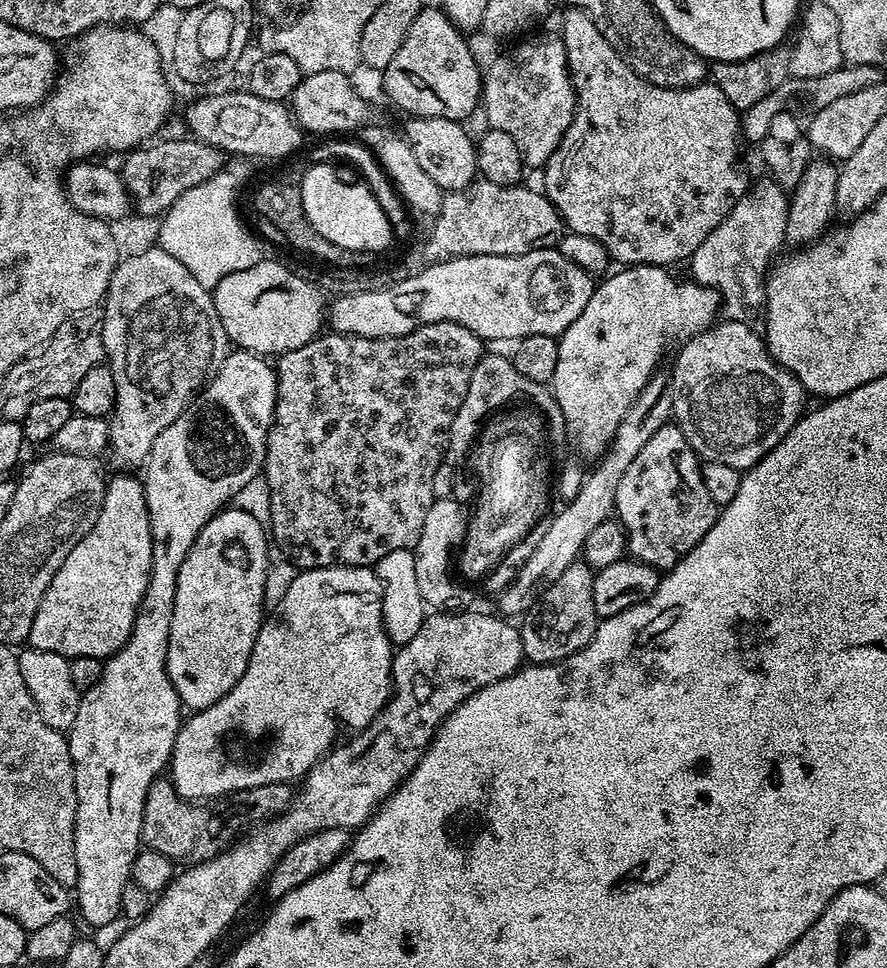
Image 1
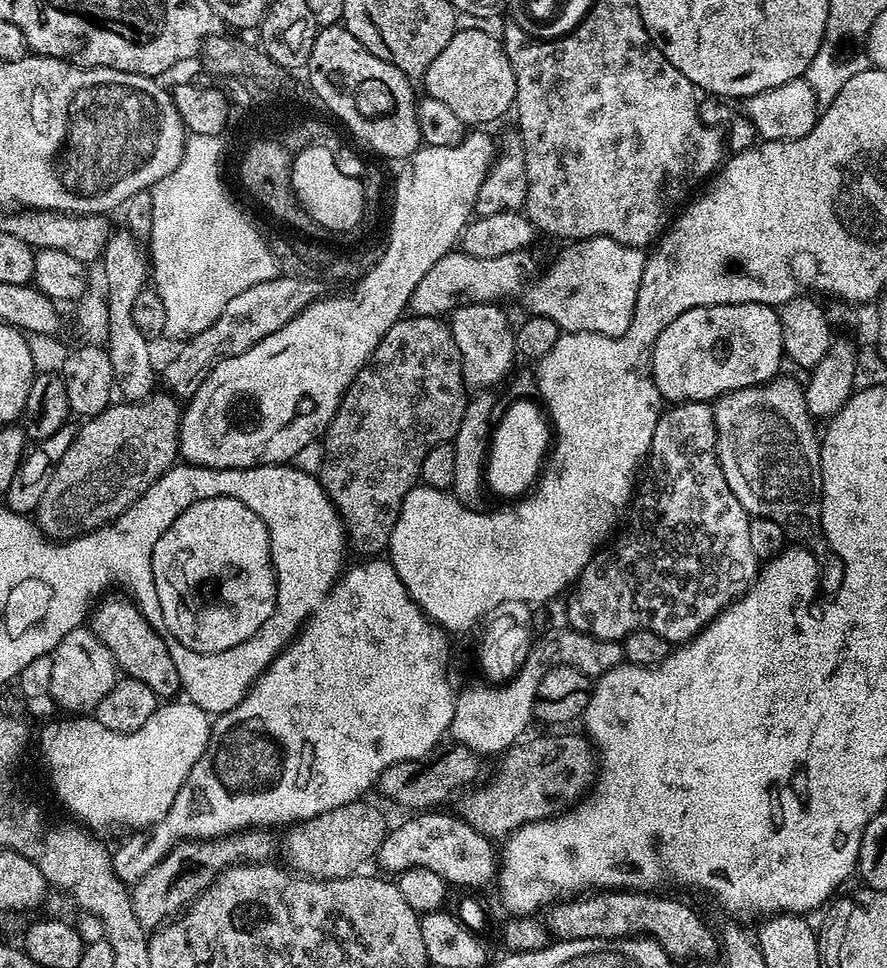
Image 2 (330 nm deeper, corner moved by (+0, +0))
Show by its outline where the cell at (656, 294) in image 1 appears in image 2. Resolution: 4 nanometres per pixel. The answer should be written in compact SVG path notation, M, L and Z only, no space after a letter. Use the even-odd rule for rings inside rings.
M707 304L678 314L678 318L658 334L652 346L652 381L658 386L661 397L672 404L715 402L727 392L776 379L781 371L780 360L784 359L780 313L773 305Z

